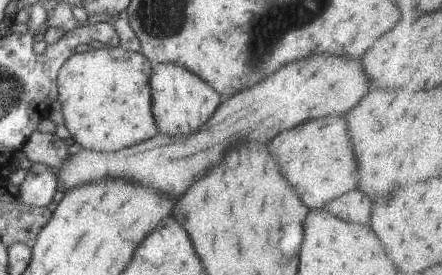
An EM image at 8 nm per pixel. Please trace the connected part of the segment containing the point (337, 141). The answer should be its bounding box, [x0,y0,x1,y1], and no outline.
[269,116,357,208]

